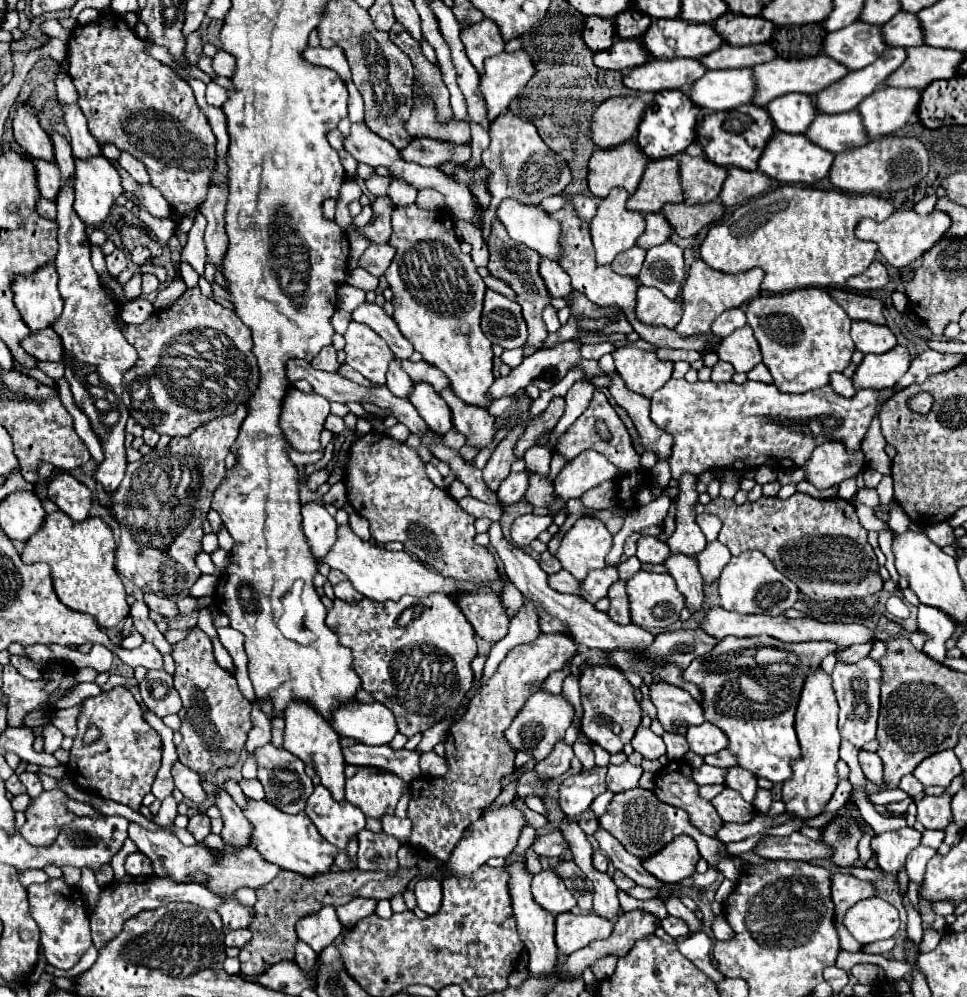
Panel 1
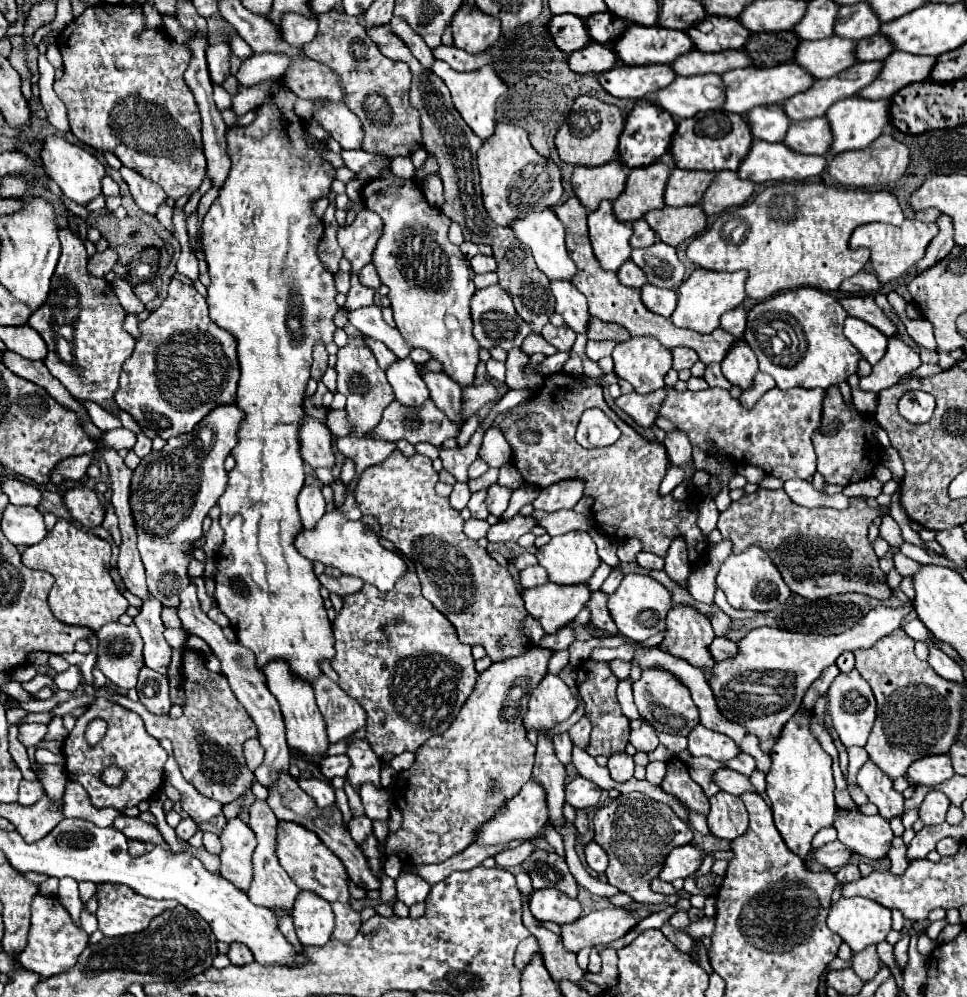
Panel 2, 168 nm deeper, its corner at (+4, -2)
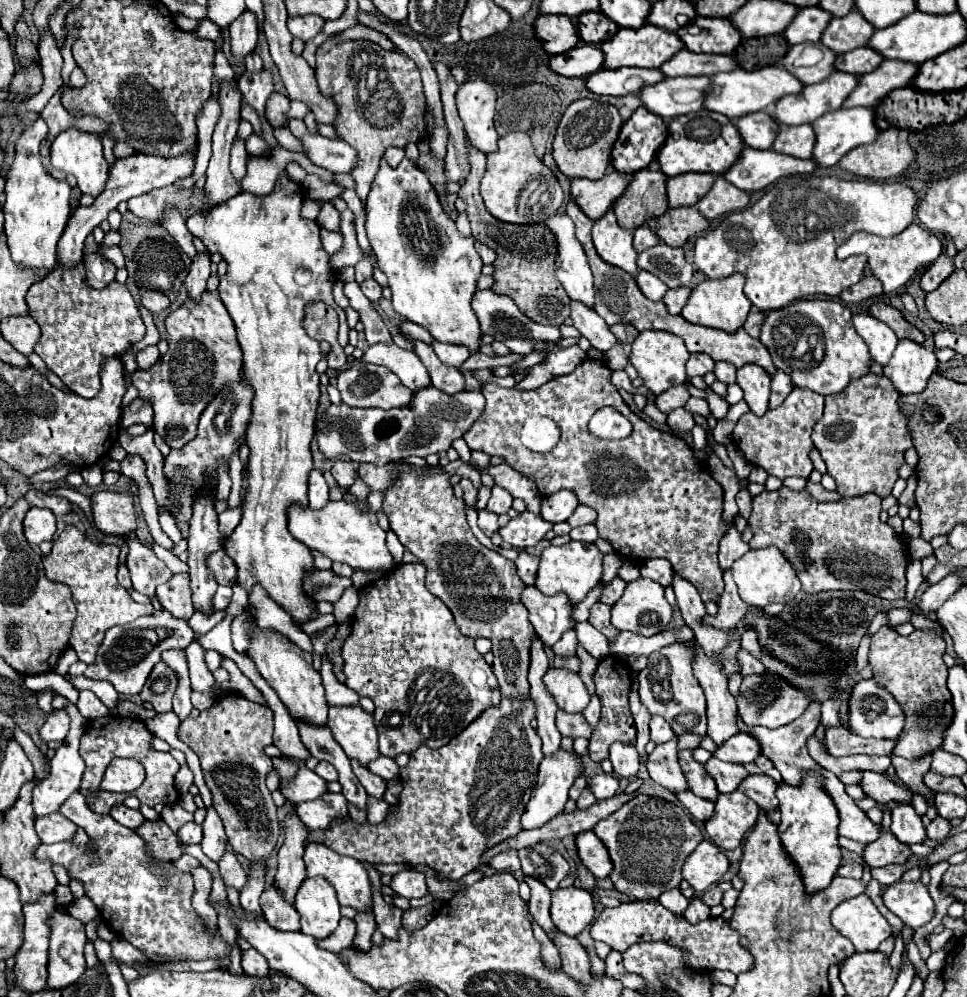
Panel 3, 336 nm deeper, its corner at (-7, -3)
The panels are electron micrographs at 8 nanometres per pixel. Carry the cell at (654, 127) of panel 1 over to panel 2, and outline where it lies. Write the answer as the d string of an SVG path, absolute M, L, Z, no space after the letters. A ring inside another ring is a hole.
M638 99L632 113L628 115L626 127L620 135L620 147L618 147L620 161L628 167L652 165L664 153L668 153L670 139L674 137L674 129L676 129L676 121L672 115L666 115L666 111L662 111L662 107L654 107L654 101Z

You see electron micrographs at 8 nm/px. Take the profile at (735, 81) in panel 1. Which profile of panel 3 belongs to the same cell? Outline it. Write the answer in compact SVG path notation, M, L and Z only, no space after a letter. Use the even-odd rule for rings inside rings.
M707 76L665 78L657 84L641 88L637 98L649 112L669 122L681 114L699 112L703 108L703 98L709 90L709 84L711 80Z

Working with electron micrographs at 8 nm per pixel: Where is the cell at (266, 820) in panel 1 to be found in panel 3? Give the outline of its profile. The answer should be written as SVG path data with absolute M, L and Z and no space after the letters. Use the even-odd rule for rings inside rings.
M309 844L305 850L305 866L307 866L307 876L325 876L329 880L329 884L335 888L339 904L341 906L349 906L355 908L357 912L367 912L373 908L373 886L369 880L369 874L365 870L365 866L359 860L353 860L351 856L341 856L337 852L333 852L331 848L327 848L325 844Z

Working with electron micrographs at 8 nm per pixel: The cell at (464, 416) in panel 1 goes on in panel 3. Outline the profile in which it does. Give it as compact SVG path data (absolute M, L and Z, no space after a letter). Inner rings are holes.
M407 336L413 342L413 352L421 358L423 366L427 368L429 376L431 376L431 384L443 392L461 392L465 388L463 376L457 368L443 364L437 354L433 352L433 348L421 340L413 340L411 336Z

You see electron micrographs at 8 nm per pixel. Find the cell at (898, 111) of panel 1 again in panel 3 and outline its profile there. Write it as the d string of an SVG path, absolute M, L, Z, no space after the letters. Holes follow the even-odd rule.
M839 108L837 112L827 112L821 120L815 120L815 148L813 148L813 162L817 168L831 168L835 166L851 148L861 144L871 144L879 130L875 126L875 112L871 108Z

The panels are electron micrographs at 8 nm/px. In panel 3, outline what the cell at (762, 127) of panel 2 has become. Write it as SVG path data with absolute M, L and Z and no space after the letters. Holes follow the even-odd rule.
M753 112L739 120L735 120L737 130L741 132L743 144L755 150L767 150L771 148L775 136L777 136L777 122L767 112Z

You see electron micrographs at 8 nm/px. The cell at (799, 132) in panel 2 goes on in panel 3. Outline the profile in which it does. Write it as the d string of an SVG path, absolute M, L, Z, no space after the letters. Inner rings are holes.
M805 124L797 128L779 128L777 138L773 142L773 150L795 158L811 158L813 144L815 144L815 132L809 124Z

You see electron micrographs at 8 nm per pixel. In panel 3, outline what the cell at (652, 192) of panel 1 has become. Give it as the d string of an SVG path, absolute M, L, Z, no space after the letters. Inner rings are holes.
M639 170L631 176L627 192L623 192L611 206L617 222L625 230L635 230L643 226L649 218L661 216L667 206L665 174L653 170Z

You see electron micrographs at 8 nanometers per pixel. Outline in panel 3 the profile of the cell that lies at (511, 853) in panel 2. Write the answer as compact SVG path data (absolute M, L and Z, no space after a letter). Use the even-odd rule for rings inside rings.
M499 852L497 856L493 856L493 860L489 860L489 868L493 868L495 872L515 872L521 868L517 852Z

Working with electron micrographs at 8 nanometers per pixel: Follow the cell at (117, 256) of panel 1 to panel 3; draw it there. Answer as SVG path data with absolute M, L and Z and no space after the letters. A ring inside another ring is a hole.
M87 254L83 256L83 266L85 266L85 280L91 288L105 288L109 282L113 282L117 268L105 260L99 254Z

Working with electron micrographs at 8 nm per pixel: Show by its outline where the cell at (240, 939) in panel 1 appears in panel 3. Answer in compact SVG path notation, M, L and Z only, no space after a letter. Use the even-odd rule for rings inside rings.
M255 948L243 952L241 964L243 964L243 970L247 976L267 976L269 974L269 964L267 964L265 956L261 956Z

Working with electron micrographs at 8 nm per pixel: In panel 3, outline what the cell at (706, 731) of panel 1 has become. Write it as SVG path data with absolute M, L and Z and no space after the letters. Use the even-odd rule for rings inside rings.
M739 732L737 736L731 736L723 746L715 750L715 758L725 762L737 762L737 764L749 764L761 754L761 748L753 736Z

